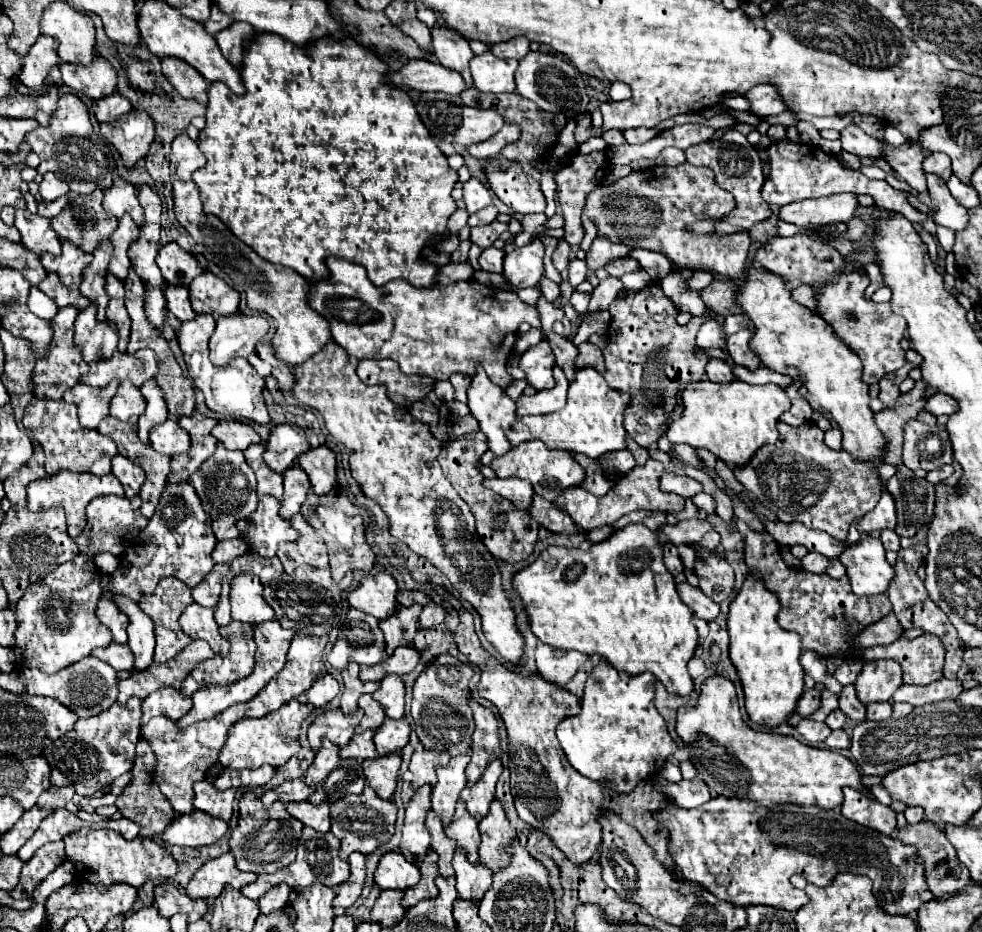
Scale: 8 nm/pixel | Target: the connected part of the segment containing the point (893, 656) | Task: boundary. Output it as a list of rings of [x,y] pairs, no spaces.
[[[923,634],[913,640],[899,638],[887,646],[875,646],[861,654],[863,660],[895,660],[903,668],[905,684],[931,684],[943,676],[945,648],[935,634]]]

